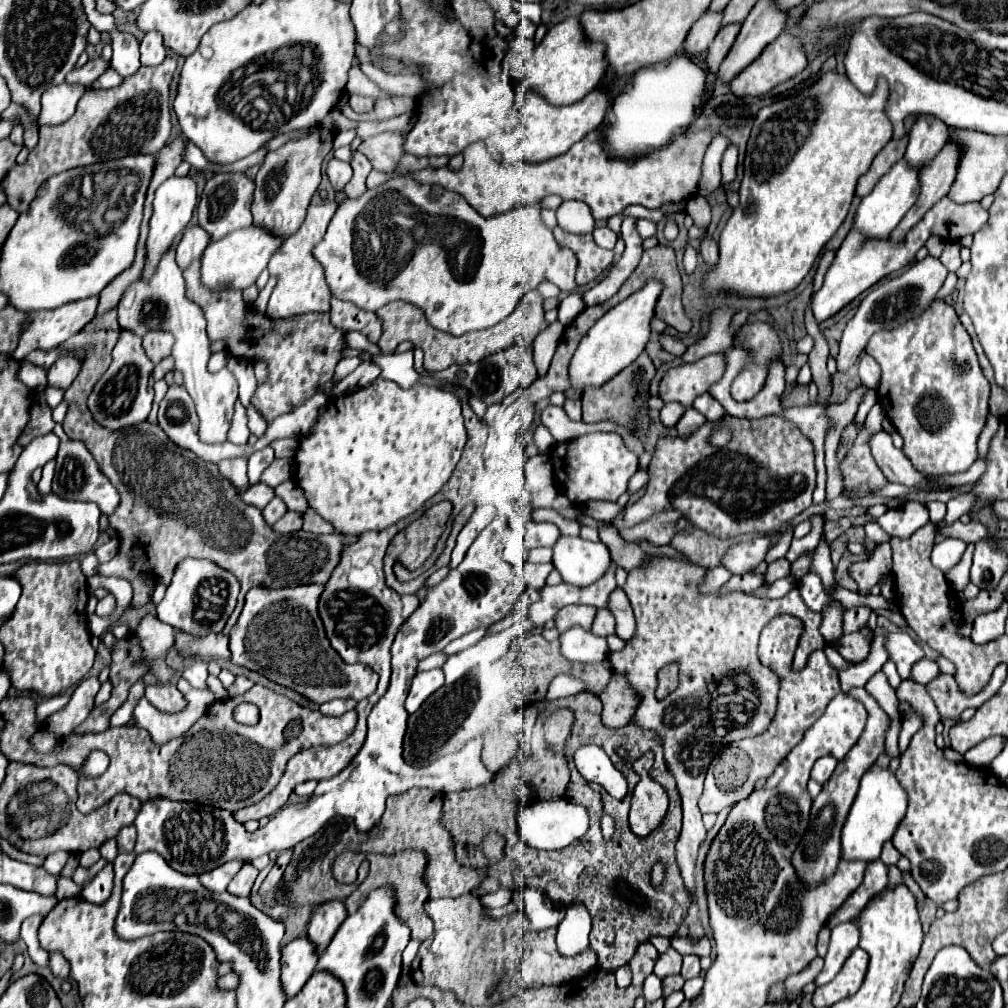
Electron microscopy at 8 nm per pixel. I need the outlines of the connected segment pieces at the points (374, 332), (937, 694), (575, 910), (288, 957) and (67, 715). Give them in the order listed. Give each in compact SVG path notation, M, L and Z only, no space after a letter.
M330 300L330 322L344 332L362 332L370 342L376 342L382 332L382 322L374 312L364 312L352 302Z
M1000 664L994 670L994 676L988 680L988 684L974 696L966 696L954 676L940 674L936 680L928 684L928 692L938 706L938 712L942 718L958 718L966 708L980 708L986 700L990 700L998 688L1002 686L1006 678L1006 664Z
M582 904L568 906L566 918L558 924L558 936L556 936L560 954L576 956L582 950L586 950L590 946L590 940L588 940L590 926L592 926L592 918Z
M300 936L282 948L282 982L288 996L294 996L302 990L304 982L312 976L318 958L320 954L316 944L310 942L308 936Z
M88 676L86 680L82 680L80 686L74 690L68 706L60 710L60 714L52 714L52 718L46 720L46 730L58 734L58 738L68 736L76 726L80 726L88 718L90 710L94 708L94 696L98 688L98 676Z

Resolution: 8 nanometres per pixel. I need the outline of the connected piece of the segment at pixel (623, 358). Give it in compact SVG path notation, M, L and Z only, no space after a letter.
M650 278L644 284L644 288L640 288L628 300L614 306L590 328L590 332L580 340L576 354L570 362L572 386L570 390L566 390L566 398L578 400L584 392L584 386L602 386L604 382L614 378L618 372L622 372L626 366L630 366L644 352L652 332L650 322L654 318L654 308L656 308L656 300L660 292L662 292L662 282L656 278Z

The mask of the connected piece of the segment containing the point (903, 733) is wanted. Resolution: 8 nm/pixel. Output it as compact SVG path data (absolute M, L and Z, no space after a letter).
M902 702L900 704L900 716L902 716L902 730L900 730L898 748L900 748L900 754L902 754L908 748L912 736L922 728L924 718L908 702Z

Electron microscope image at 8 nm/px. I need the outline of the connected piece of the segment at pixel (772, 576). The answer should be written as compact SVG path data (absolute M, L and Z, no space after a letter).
M785 557L770 563L766 572L764 572L764 586L772 584L778 578L788 576L791 573L790 569L791 564Z

